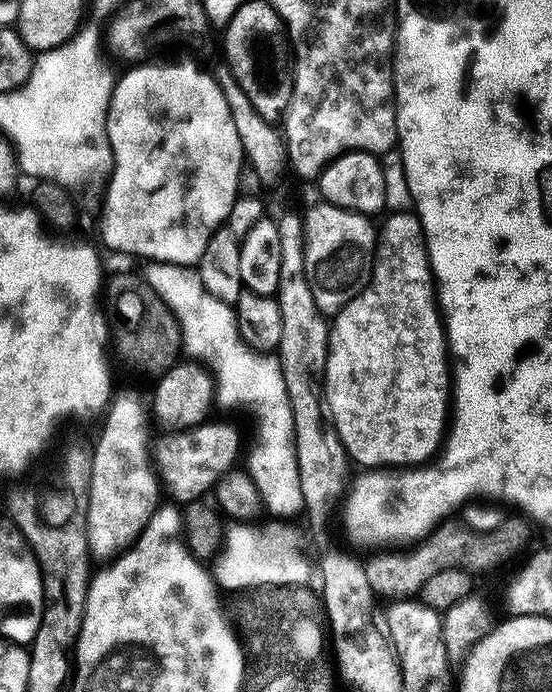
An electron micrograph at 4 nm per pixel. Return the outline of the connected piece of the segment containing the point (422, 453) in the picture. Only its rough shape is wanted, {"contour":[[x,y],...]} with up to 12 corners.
{"contour":[[415,211],[331,321],[322,385],[353,461],[435,455],[450,353]]}

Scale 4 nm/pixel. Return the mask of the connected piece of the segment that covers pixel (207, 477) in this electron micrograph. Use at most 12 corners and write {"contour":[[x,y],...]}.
{"contour":[[205,422],[164,434],[154,471],[173,501],[201,499],[240,440]]}

